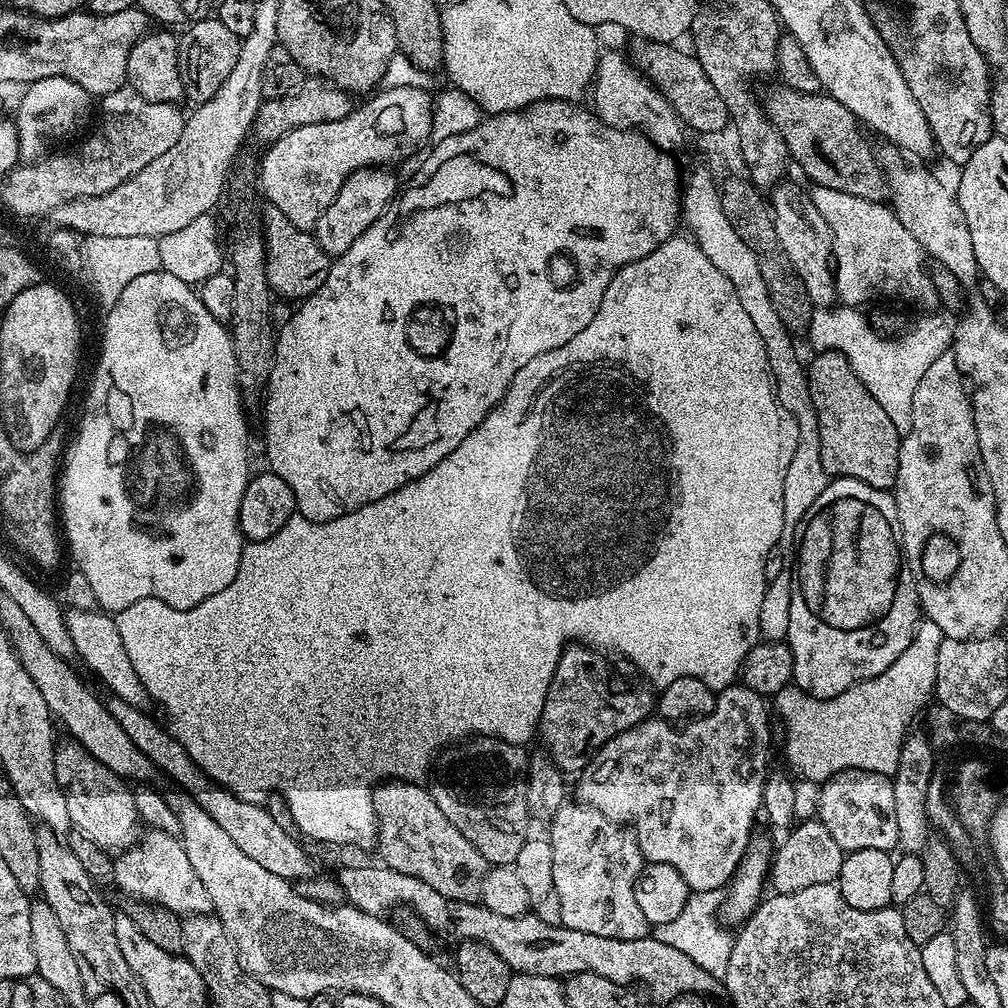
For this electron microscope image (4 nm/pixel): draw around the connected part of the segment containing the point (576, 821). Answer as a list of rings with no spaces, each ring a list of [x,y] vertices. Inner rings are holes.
[[[565,802],[557,812],[551,813],[552,825],[546,838],[554,850],[554,890],[558,890],[560,923],[570,930],[582,930],[585,934],[602,934],[602,938],[633,940],[649,935],[650,925],[642,918],[642,910],[634,898],[634,882],[646,861],[631,828],[606,818],[588,804]]]

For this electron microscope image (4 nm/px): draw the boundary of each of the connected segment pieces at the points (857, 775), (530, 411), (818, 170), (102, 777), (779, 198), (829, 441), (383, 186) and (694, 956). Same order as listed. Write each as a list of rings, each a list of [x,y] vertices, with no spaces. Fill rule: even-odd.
[[[848,770],[832,776],[821,788],[817,817],[845,853],[862,849],[890,852],[898,846],[898,822],[894,813],[891,777],[874,771]]]
[[[674,234],[668,239],[665,247],[656,248],[650,254],[646,254],[646,258],[638,258],[619,268],[610,286],[606,286],[606,294],[602,294],[602,306],[598,306],[598,314],[594,314],[590,326],[586,326],[586,330],[570,338],[570,342],[558,346],[558,350],[550,350],[546,354],[538,354],[538,358],[530,358],[530,362],[526,362],[526,366],[522,366],[522,370],[514,374],[499,404],[490,410],[490,414],[486,414],[486,418],[465,438],[458,446],[458,450],[442,458],[438,466],[434,466],[417,480],[412,480],[406,486],[394,490],[394,494],[373,504],[362,506],[353,512],[347,512],[345,516],[327,520],[324,524],[305,520],[303,516],[293,514],[282,526],[282,530],[278,530],[278,534],[265,540],[245,543],[238,574],[234,582],[226,586],[226,590],[214,594],[214,598],[206,598],[206,602],[193,608],[175,608],[154,598],[134,602],[134,606],[126,606],[126,610],[115,613],[118,634],[122,634],[122,646],[126,646],[130,654],[130,662],[134,662],[134,670],[144,683],[144,689],[149,697],[153,701],[157,700],[158,703],[164,704],[164,712],[168,715],[167,723],[170,725],[172,736],[178,742],[182,742],[190,758],[194,758],[197,766],[211,780],[215,780],[221,788],[225,788],[227,792],[232,792],[238,798],[251,804],[263,805],[268,792],[281,792],[285,802],[288,803],[288,812],[296,823],[295,831],[301,837],[309,836],[310,839],[321,840],[324,844],[353,844],[356,848],[373,847],[376,844],[373,788],[389,780],[423,781],[423,776],[425,775],[425,779],[433,767],[434,753],[465,738],[492,736],[496,740],[505,740],[511,744],[527,745],[528,736],[537,735],[542,706],[546,702],[546,694],[552,685],[558,658],[565,647],[573,642],[603,650],[608,654],[617,652],[618,655],[625,656],[637,668],[635,671],[649,685],[657,689],[670,686],[670,682],[678,678],[698,678],[714,690],[729,687],[741,675],[744,660],[750,654],[752,647],[761,643],[762,640],[758,610],[762,610],[762,598],[768,586],[768,579],[764,573],[766,558],[777,547],[776,543],[784,532],[783,502],[785,503],[786,500],[784,495],[786,466],[790,466],[790,458],[794,458],[794,450],[798,450],[799,433],[798,422],[794,422],[791,414],[780,412],[780,399],[776,397],[776,381],[773,380],[772,371],[766,362],[766,350],[762,346],[762,338],[758,338],[758,330],[754,330],[754,322],[750,322],[750,314],[742,310],[742,302],[738,302],[738,294],[734,294],[734,286],[730,278],[726,278],[726,274],[722,274],[722,270],[718,270],[718,266],[714,266],[714,262],[710,262],[706,254],[702,254],[695,240],[691,238],[683,240],[680,234]]]
[[[777,86],[763,101],[769,120],[782,134],[793,165],[809,176],[811,183],[854,194],[859,198],[883,201],[886,196],[886,172],[876,161],[876,152],[864,137],[865,129],[842,102],[833,96],[815,92],[802,94],[793,88]]]
[[[68,738],[65,741],[65,744],[64,741],[57,743],[54,774],[66,798],[72,828],[82,830],[82,834],[86,834],[103,852],[119,854],[135,849],[142,839],[142,821],[135,808],[133,789],[75,740]]]
[[[781,182],[771,189],[770,207],[778,242],[790,258],[790,266],[802,278],[806,294],[816,308],[830,308],[837,303],[835,278],[833,276],[832,234],[822,214],[814,206],[809,193],[796,184]]]
[[[816,352],[811,364],[807,365],[810,398],[814,402],[814,410],[818,418],[818,438],[820,439],[820,453],[822,466],[830,478],[845,476],[858,478],[875,488],[892,490],[896,487],[898,478],[898,454],[902,433],[890,422],[886,415],[884,404],[874,402],[873,392],[862,386],[861,376],[854,374],[853,361],[847,360],[841,352]]]
[[[380,166],[360,168],[354,174],[350,174],[350,178],[346,178],[346,182],[338,190],[334,202],[330,202],[330,206],[326,206],[322,218],[318,218],[314,235],[316,241],[322,246],[322,250],[326,250],[328,257],[335,258],[346,254],[346,250],[350,250],[350,246],[354,246],[356,239],[388,209],[389,204],[395,201],[398,187],[396,188],[395,178],[388,172],[391,171]]]
[[[692,892],[688,901],[675,918],[665,924],[655,925],[654,935],[658,942],[666,942],[666,946],[674,946],[694,962],[694,966],[702,966],[706,974],[723,981],[726,966],[730,966],[730,950],[733,933],[722,923],[718,913],[722,903],[720,892]]]

